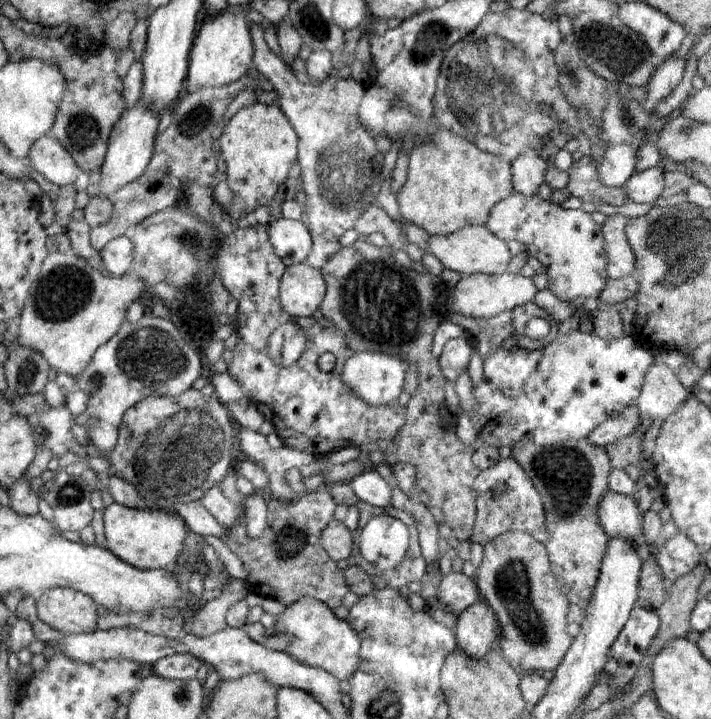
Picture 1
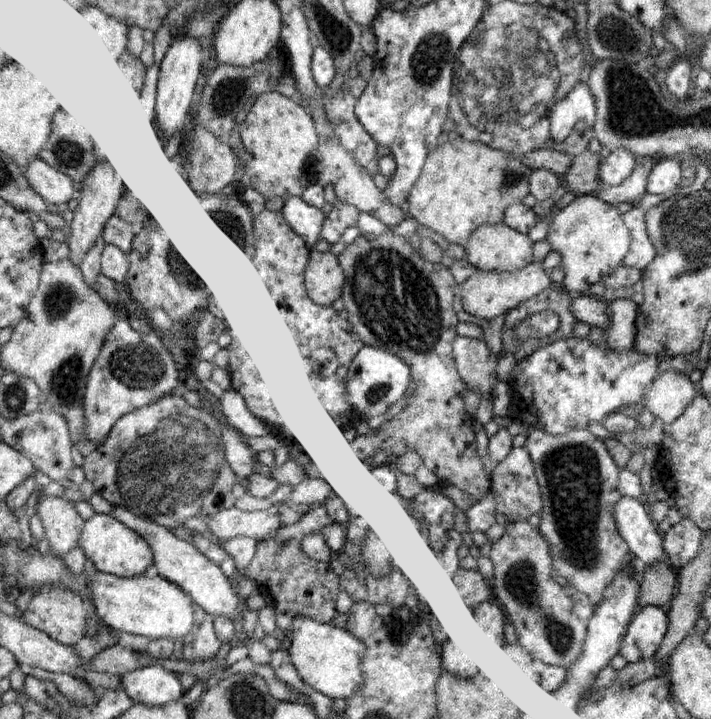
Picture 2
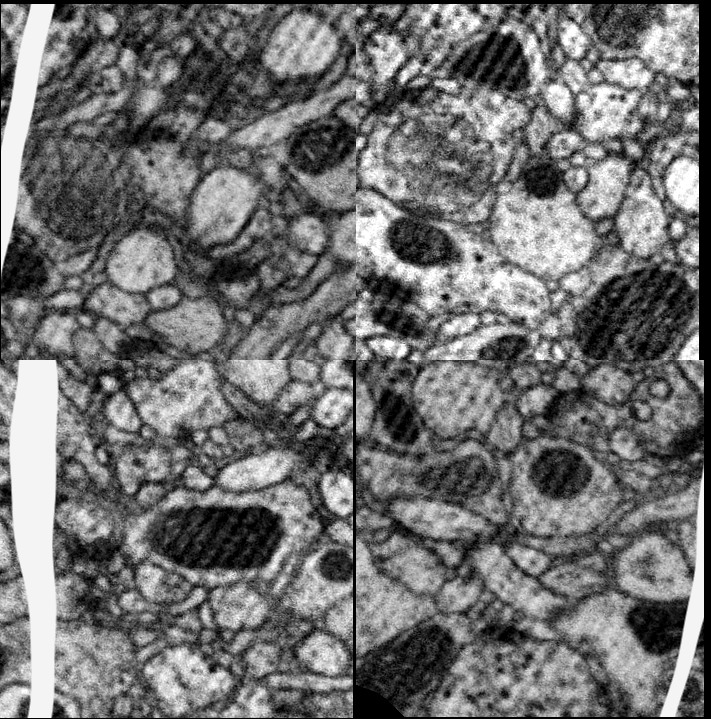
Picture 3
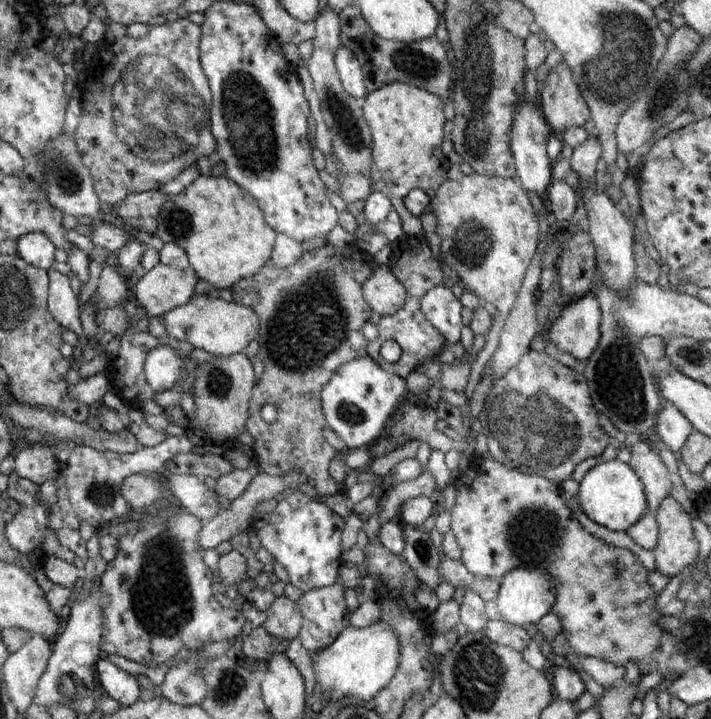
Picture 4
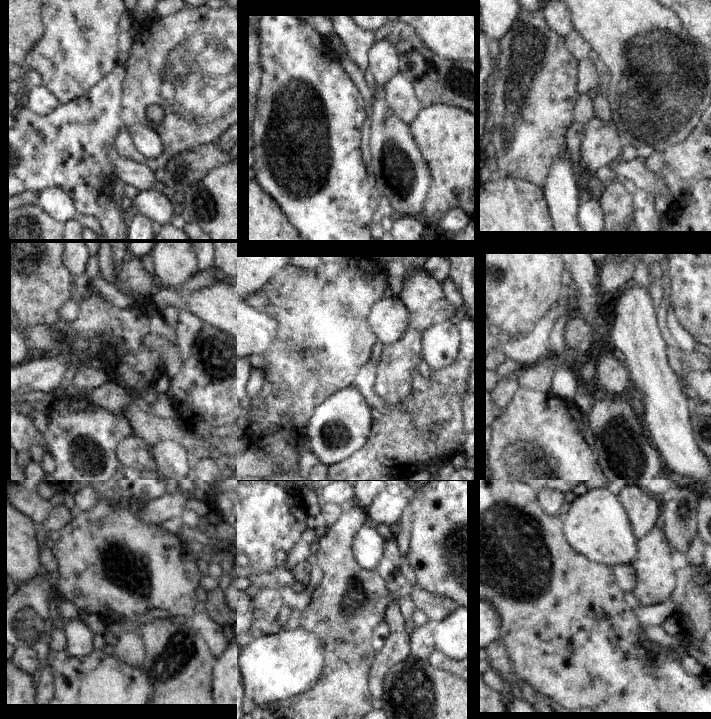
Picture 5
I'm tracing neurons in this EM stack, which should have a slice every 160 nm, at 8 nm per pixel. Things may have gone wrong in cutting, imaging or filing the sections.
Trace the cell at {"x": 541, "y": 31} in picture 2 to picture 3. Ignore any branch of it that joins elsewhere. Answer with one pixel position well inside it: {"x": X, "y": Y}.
{"x": 450, "y": 156}

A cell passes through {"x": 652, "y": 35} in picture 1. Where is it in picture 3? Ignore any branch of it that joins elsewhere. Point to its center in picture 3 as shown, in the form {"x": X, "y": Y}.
{"x": 388, "y": 53}

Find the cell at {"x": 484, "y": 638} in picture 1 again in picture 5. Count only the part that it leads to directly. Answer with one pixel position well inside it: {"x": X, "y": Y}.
{"x": 235, "y": 675}

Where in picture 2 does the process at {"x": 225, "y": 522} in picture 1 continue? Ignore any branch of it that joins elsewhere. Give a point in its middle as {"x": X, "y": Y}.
{"x": 231, "y": 524}

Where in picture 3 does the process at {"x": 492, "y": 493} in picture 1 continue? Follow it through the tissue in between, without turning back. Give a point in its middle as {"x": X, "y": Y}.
{"x": 156, "y": 586}

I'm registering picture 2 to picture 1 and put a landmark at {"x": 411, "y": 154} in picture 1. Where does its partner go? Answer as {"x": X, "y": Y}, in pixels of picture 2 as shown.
{"x": 418, "y": 149}

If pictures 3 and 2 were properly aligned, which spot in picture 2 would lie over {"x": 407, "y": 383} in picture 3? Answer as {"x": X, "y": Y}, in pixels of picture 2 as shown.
{"x": 286, "y": 84}

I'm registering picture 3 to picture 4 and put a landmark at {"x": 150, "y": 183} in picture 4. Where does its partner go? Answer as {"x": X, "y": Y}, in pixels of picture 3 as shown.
{"x": 511, "y": 150}

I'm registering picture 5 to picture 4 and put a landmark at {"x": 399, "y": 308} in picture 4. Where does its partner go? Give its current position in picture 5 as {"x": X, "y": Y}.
{"x": 405, "y": 332}

